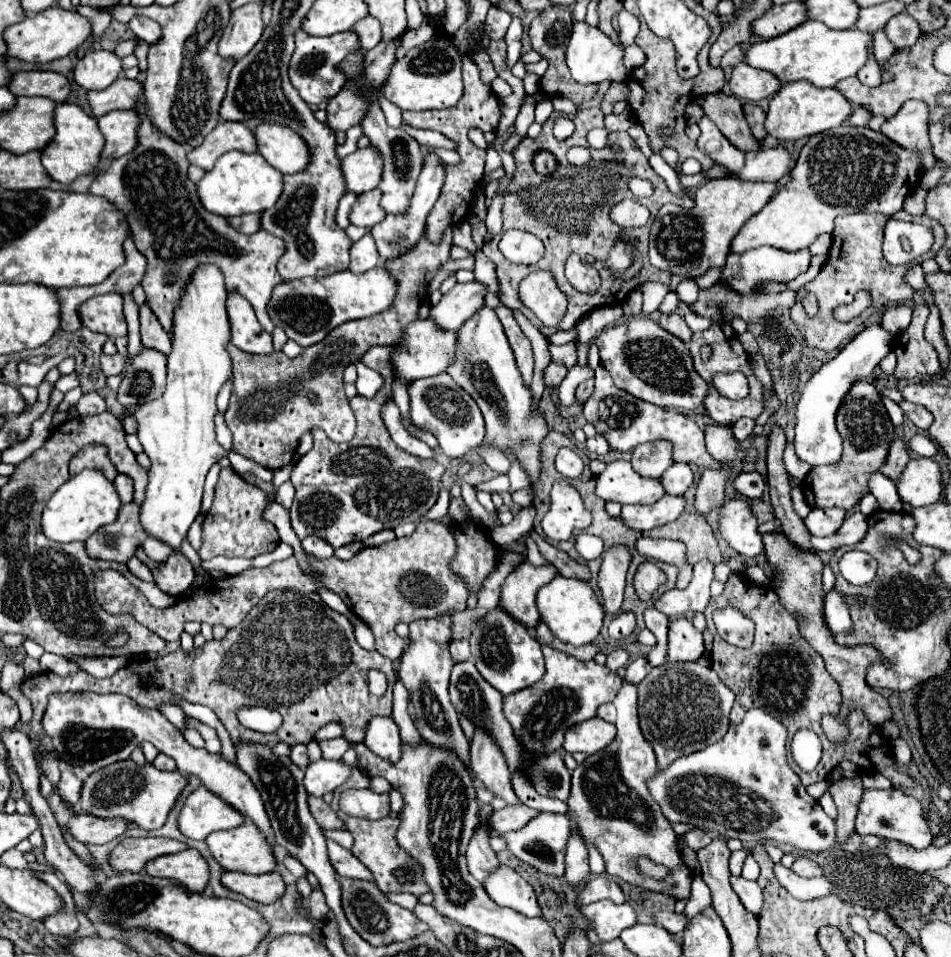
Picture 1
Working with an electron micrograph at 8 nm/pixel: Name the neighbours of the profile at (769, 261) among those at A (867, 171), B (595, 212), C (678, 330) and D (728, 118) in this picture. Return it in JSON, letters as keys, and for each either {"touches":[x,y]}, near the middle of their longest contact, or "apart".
{"A":{"touches":[771,247]},"B":"apart","C":"apart","D":"apart"}

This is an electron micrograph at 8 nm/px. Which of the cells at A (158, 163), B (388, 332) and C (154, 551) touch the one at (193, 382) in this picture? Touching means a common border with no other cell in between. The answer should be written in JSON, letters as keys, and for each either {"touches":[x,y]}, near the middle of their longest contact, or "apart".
{"A":{"touches":[188,281]},"B":{"touches":[252,459]},"C":{"touches":[162,541]}}

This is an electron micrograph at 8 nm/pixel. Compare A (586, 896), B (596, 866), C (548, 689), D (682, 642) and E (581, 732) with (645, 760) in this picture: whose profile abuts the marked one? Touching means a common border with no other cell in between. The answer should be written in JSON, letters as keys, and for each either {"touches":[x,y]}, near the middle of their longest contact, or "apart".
{"A":{"touches":[612,877]},"B":{"touches":[601,855]},"C":{"touches":[618,691]},"D":"apart","E":{"touches":[608,745]}}

